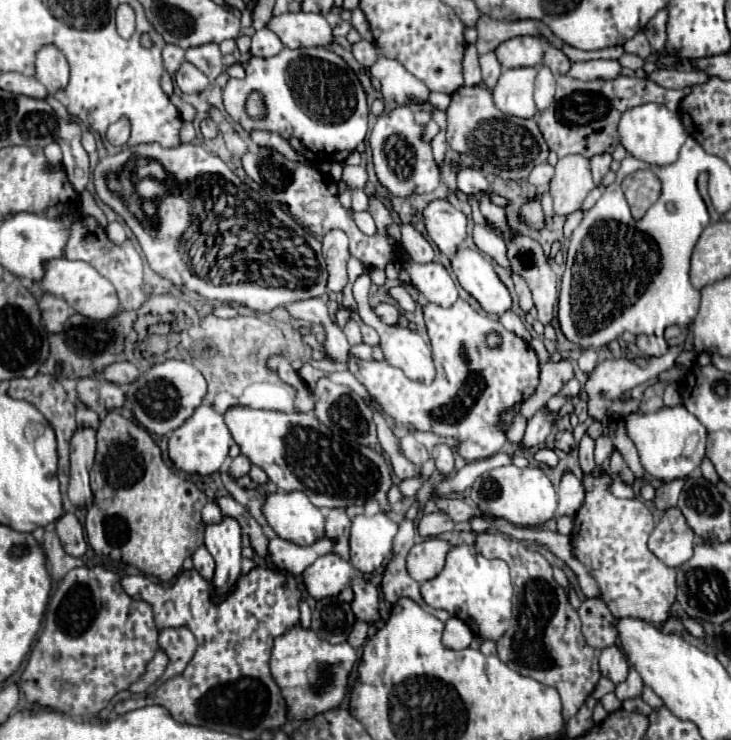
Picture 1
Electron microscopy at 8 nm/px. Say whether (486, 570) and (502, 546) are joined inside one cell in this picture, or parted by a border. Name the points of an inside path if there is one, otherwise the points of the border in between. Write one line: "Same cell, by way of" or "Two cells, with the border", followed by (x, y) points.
Two cells, with the border (474, 545), (477, 553), (480, 553), (483, 557), (490, 560), (501, 559), (501, 561), (505, 561), (509, 566), (510, 578), (514, 589), (511, 619)

